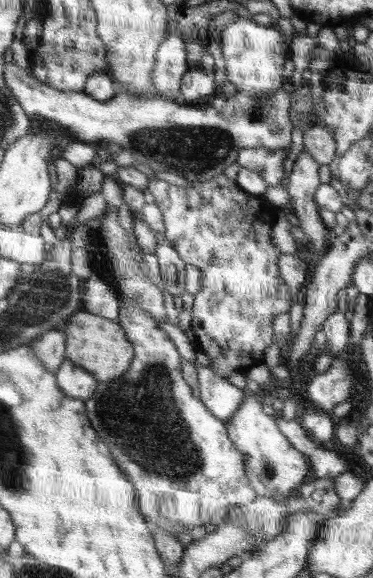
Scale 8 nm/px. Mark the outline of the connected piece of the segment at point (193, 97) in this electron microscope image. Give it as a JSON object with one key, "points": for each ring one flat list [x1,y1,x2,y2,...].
{"points":[[193,67,183,75,180,94,187,104,199,104,207,101,209,95,217,93,214,74,203,72,203,69]]}

